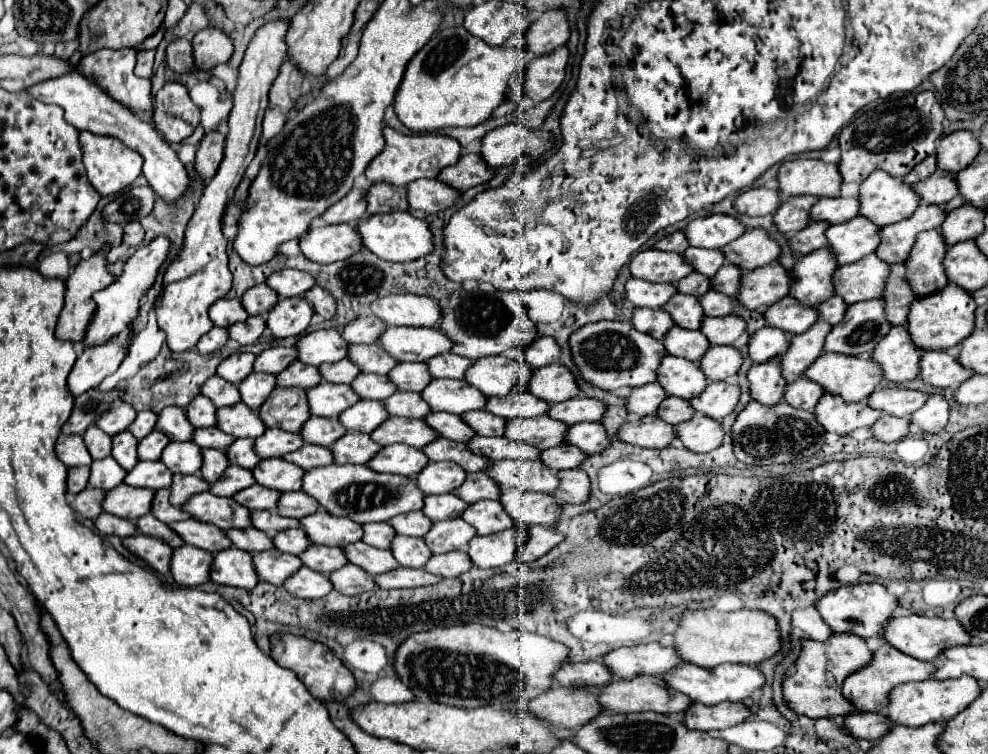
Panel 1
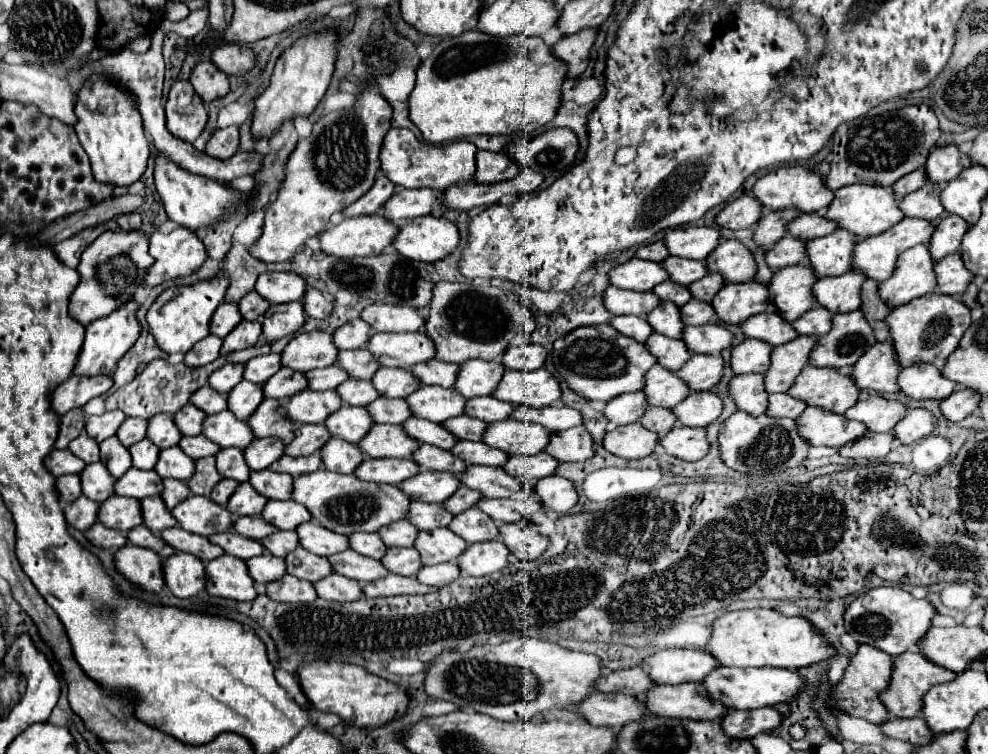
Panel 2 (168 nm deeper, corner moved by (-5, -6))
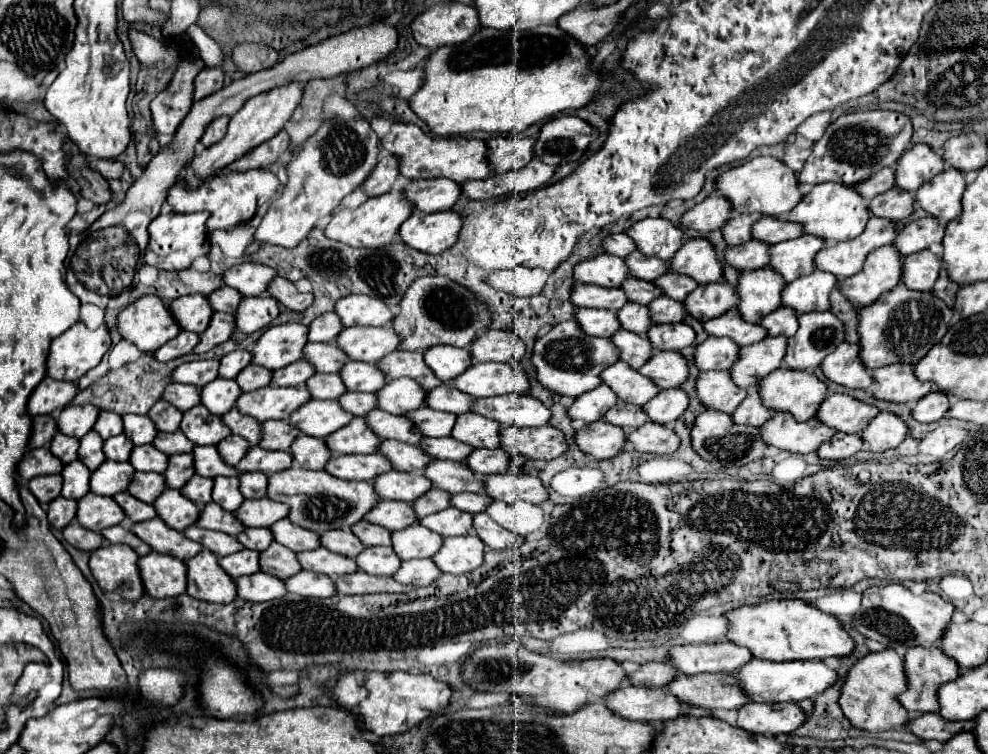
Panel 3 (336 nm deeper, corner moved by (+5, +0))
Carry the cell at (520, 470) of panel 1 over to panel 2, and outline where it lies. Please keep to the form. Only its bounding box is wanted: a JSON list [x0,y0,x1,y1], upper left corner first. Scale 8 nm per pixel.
[458,465,524,497]

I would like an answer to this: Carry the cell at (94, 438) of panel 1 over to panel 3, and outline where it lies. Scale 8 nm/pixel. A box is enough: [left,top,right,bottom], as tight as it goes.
[50,433,80,463]

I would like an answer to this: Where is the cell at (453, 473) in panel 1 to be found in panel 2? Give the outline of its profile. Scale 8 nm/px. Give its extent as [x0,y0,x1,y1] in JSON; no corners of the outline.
[398,471,460,505]

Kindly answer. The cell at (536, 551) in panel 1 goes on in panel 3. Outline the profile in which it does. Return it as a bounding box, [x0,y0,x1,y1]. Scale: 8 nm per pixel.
[474,513,524,549]

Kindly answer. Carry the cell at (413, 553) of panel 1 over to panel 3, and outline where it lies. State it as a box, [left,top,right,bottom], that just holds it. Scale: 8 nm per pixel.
[356,547,402,575]

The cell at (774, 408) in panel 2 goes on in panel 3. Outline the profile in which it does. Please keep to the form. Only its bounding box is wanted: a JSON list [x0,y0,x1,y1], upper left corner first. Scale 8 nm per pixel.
[732,389,774,427]

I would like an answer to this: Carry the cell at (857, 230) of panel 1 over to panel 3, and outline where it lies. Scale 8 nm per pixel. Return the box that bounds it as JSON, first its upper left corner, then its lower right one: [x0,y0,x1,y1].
[770,235,826,283]

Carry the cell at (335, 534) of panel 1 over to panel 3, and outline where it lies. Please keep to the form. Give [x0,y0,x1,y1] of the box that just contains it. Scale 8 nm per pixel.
[270,517,320,553]

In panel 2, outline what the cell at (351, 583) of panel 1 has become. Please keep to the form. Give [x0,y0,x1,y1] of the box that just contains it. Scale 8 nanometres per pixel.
[314,575,362,601]

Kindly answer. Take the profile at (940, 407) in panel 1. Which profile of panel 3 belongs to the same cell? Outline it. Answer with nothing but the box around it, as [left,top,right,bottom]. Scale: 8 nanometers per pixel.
[862,411,908,451]

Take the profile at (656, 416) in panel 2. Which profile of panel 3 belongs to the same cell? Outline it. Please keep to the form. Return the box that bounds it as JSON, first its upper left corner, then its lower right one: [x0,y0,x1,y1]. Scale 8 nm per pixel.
[604,401,648,431]

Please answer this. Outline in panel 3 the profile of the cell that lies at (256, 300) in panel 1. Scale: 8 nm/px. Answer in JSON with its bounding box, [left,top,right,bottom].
[210,285,242,313]

